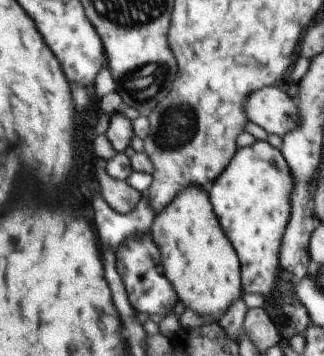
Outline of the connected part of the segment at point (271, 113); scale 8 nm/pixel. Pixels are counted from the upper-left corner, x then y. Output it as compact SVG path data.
M276 85L255 91L253 97L245 101L245 113L251 123L259 125L267 134L279 137L295 129L299 117L295 99L289 99Z

